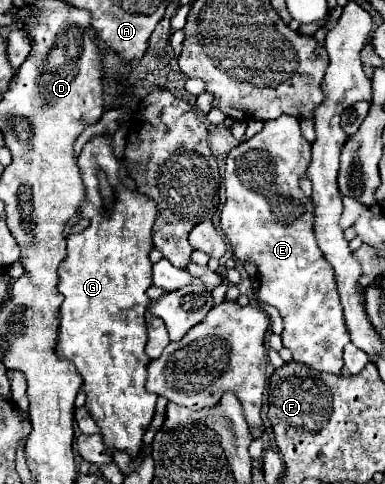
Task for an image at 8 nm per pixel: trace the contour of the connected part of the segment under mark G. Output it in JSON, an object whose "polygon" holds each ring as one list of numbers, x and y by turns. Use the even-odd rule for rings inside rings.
{"polygon":[[110,137,90,139,78,157,78,169,82,171,86,187,86,201,82,201,80,217,88,219,90,227,80,235,70,233,66,247,68,257,58,269,58,291,64,295,58,353,62,357,66,355,84,379,86,409,100,427,110,455,114,451,128,451,130,457,138,457,142,451,142,435,154,417,156,405,156,395,144,389,146,367,150,363,144,351,148,341,144,313,150,305,146,289,152,285,152,263,148,253,154,247,152,225,156,221,156,207,154,201,142,193,128,191,120,183,118,167,120,163,110,147],[98,169,108,175,116,191,112,211,104,211,98,193]]}

